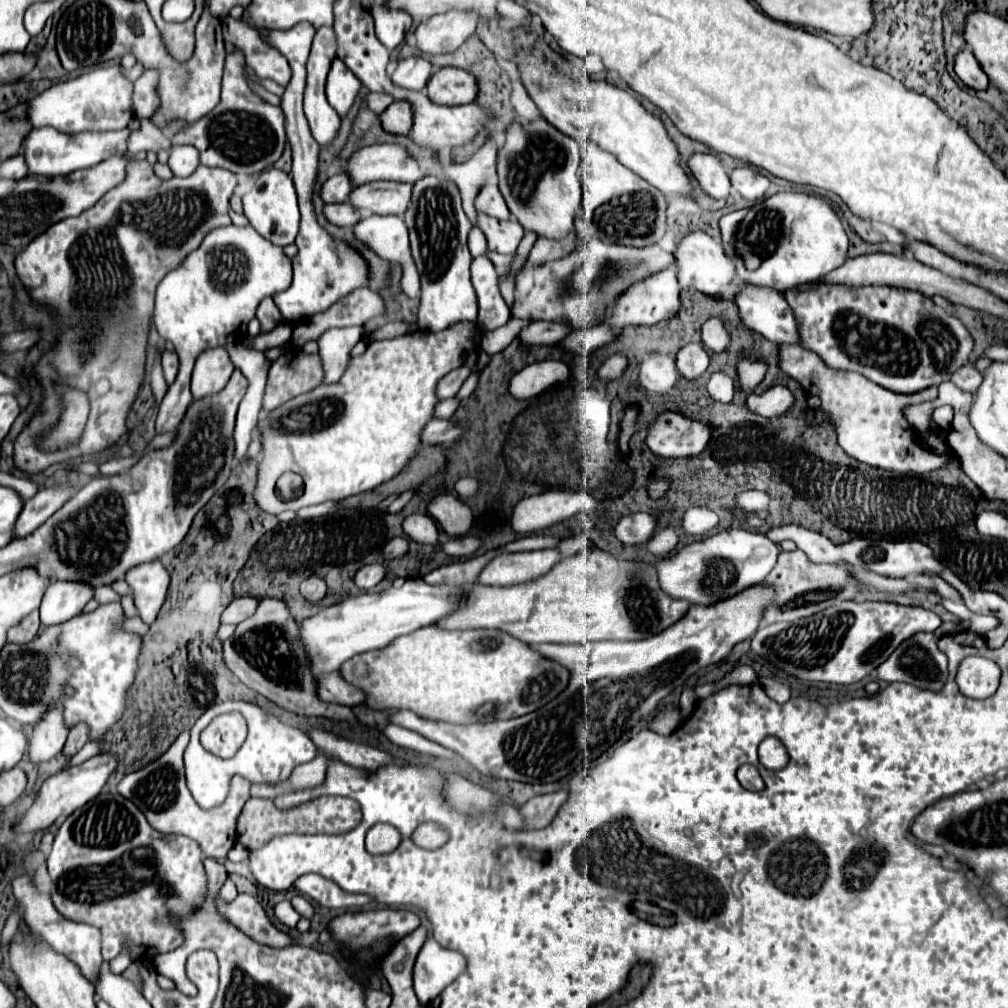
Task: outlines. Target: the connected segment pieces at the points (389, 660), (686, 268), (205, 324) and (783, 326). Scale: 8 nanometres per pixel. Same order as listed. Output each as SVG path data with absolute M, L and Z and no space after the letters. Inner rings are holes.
M432 626L414 630L394 638L386 648L370 650L346 660L340 666L340 676L366 694L364 704L370 710L410 710L426 720L448 724L492 722L498 718L516 718L542 708L556 698L570 680L564 666L534 654L528 644L516 642L500 630L438 630Z
M696 230L696 232L690 232L682 238L682 242L678 244L676 248L676 260L678 260L678 282L684 290L698 290L706 296L718 296L732 280L734 280L734 274L736 274L736 268L734 268L734 262L726 256L722 244L718 240L714 240L712 236Z
M226 226L226 228L216 228L212 230L202 244L188 254L188 258L174 268L172 272L166 274L166 278L158 284L156 290L156 308L154 308L154 326L158 330L158 334L164 340L170 340L176 348L176 354L180 356L180 370L176 380L168 386L168 392L160 404L160 412L158 412L158 420L156 420L156 432L168 432L168 430L176 430L186 414L186 408L192 402L192 394L190 394L190 376L192 376L192 368L196 358L214 346L224 346L230 342L242 342L246 338L246 326L248 322L254 318L258 304L266 298L266 296L274 296L282 290L286 290L286 286L290 286L292 282L292 260L284 254L282 246L272 244L270 240L262 238L252 226Z
M746 286L738 298L734 300L734 304L740 310L740 316L744 320L744 324L754 330L760 332L764 338L768 338L774 344L802 344L800 338L800 324L796 320L794 310L788 306L788 302L784 300L784 296L772 288L762 288L762 286Z

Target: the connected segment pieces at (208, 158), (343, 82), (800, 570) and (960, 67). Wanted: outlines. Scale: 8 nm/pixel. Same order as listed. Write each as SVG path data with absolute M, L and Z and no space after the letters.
M238 50L226 56L224 74L222 74L222 96L218 106L202 116L198 122L178 130L170 142L172 146L178 144L192 144L200 152L200 164L226 168L234 174L258 174L264 168L272 166L284 150L286 132L284 132L284 112L280 106L272 106L256 96L244 76L242 76L244 54Z
M334 60L332 68L328 72L328 82L326 82L326 96L330 106L344 116L350 106L354 104L354 98L360 90L360 80L344 66L342 60Z
M792 550L792 552L780 552L778 556L778 564L774 566L774 570L766 576L764 584L774 584L778 598L774 600L774 604L768 608L764 622L792 622L798 618L806 618L812 616L828 606L836 604L836 594L842 596L842 600L846 600L846 584L852 580L850 574L852 566L846 562L838 562L838 564L818 564L814 566L806 554L802 550Z
M962 50L962 54L958 54L954 70L956 70L956 74L960 76L960 80L968 88L972 88L972 90L986 90L988 88L988 76L980 68L980 64L974 58L972 50Z

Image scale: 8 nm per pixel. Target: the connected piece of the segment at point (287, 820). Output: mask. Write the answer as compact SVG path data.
M322 796L308 804L294 808L290 812L278 810L270 800L250 798L244 804L244 808L236 820L236 828L238 828L238 842L242 842L250 850L254 850L254 848L268 844L274 836L282 836L282 834L344 834L344 832L350 832L354 826L358 826L360 820L362 820L360 806L358 806L358 802L354 802L350 798Z

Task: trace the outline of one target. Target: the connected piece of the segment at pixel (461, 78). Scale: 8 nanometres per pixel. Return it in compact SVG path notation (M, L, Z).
M442 68L426 84L428 98L434 104L444 104L444 106L460 106L460 104L470 104L476 98L478 86L476 78L460 68Z

